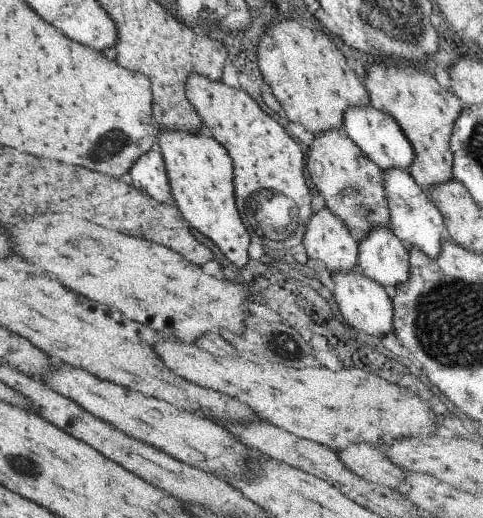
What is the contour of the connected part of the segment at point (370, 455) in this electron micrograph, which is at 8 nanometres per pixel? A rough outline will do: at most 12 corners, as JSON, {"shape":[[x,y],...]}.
{"shape":[[348,444],[337,452],[349,472],[384,487],[403,484],[407,471],[386,451]]}

